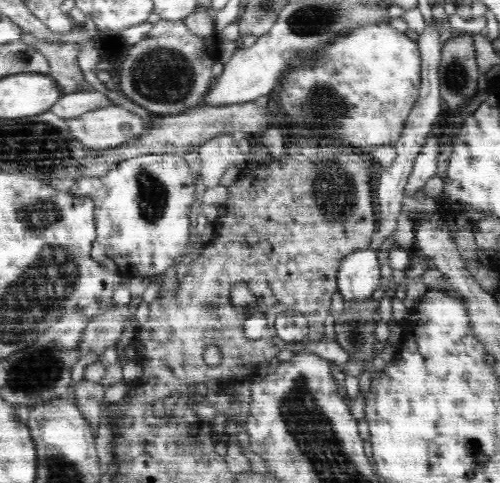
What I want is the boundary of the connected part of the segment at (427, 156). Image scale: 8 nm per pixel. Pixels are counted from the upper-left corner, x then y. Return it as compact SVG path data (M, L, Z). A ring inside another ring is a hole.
M435 136L427 137L425 143L421 146L418 156L415 157L410 178L408 178L406 186L404 186L405 196L418 192L428 178L436 176L436 168L438 168L436 164L441 150L442 144L438 143L438 139Z

